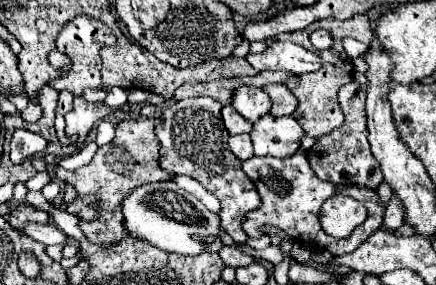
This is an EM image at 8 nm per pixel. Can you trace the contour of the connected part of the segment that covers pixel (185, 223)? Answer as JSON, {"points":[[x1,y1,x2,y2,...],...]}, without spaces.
{"points":[[174,181,148,183,136,187,122,201,124,227,130,239,144,239,168,253,200,255,208,247,208,237,220,237,220,213,208,211,194,195,182,191]]}

